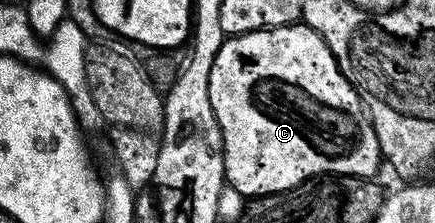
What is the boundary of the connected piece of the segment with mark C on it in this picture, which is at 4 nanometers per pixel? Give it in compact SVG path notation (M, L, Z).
M304 24L292 26L270 26L268 30L253 30L246 34L226 37L222 42L215 60L211 64L209 77L209 96L211 108L215 112L215 120L219 120L223 152L225 153L225 180L228 185L235 187L246 199L256 200L262 196L284 195L295 189L301 182L322 174L346 174L356 178L373 178L376 170L383 166L383 155L379 148L377 133L372 126L356 88L346 80L344 72L337 67L337 61L327 44L313 29Z

